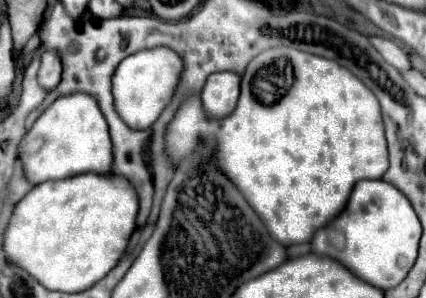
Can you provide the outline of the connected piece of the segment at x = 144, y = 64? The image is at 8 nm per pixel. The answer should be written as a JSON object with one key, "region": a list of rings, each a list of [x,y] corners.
{"region":[[[154,47],[144,49],[140,53],[134,53],[126,57],[114,77],[112,77],[112,93],[114,93],[114,105],[124,123],[132,129],[148,129],[164,111],[164,107],[172,101],[174,91],[180,83],[180,73],[184,69],[182,57],[172,51],[170,47]]]}

